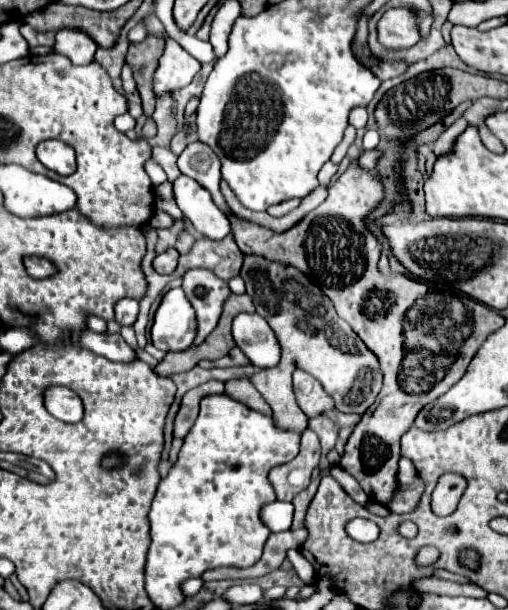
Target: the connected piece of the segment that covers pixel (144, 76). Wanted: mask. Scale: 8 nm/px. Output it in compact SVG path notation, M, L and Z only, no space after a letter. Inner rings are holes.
M147 37L141 43L131 43L125 55L125 63L129 63L133 71L133 79L137 83L137 91L143 101L143 112L147 115L147 121L142 129L145 139L157 135L157 126L151 117L155 109L155 95L151 89L151 81L153 81L153 71L157 69L157 61L161 57L161 47L163 41L159 41L157 37Z

